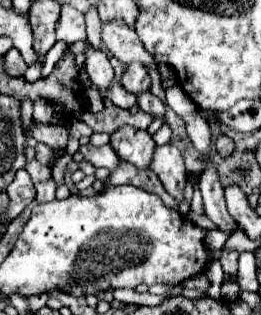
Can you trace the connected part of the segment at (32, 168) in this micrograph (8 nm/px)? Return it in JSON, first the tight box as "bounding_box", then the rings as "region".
{"bounding_box":[27,161,51,183],"region":[[[29,161],[27,163],[27,173],[31,175],[31,179],[33,179],[33,183],[37,183],[37,181],[47,181],[49,179],[49,173],[51,173],[51,169],[47,167],[47,165],[41,165],[39,161]]]}

